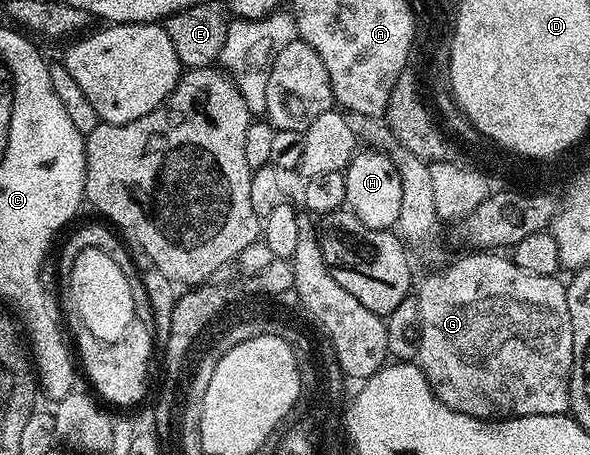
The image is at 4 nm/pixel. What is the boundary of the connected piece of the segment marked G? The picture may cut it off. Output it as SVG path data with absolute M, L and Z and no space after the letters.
M469 251L466 257L450 263L446 269L425 277L415 289L419 303L419 319L421 320L421 342L417 352L417 361L433 393L447 407L459 411L463 415L471 415L478 419L508 419L511 417L530 417L531 415L562 415L570 412L569 380L573 374L573 332L571 331L571 311L567 311L566 286L557 282L556 276L544 277L531 275L523 271L508 256L497 251Z

